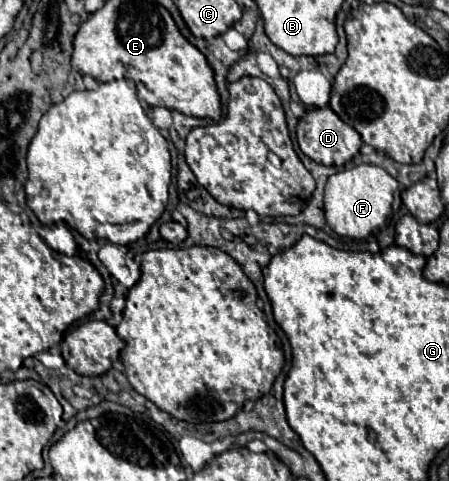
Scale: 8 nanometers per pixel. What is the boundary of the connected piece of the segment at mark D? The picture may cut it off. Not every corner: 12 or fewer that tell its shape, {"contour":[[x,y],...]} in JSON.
{"contour":[[330,107],[308,111],[298,145],[322,165],[342,167],[360,151],[360,133]]}

